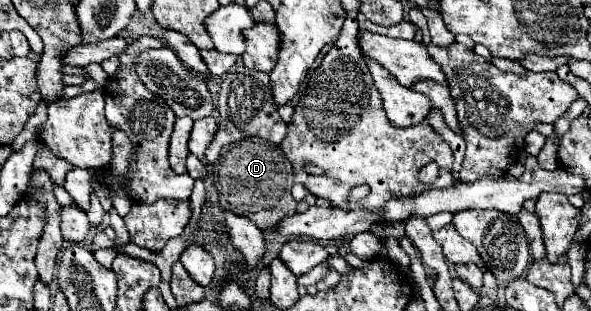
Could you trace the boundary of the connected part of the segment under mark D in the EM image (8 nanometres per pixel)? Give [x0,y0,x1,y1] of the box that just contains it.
[212,141,296,231]

